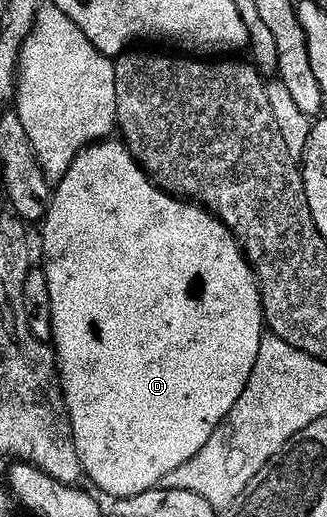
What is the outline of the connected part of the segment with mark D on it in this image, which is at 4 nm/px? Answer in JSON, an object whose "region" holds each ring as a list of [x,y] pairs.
{"region":[[[101,141],[92,144],[90,147],[84,148],[77,155],[76,160],[70,165],[70,169],[66,173],[66,177],[62,177],[60,183],[55,184],[52,192],[52,202],[48,204],[48,215],[42,221],[44,227],[44,263],[42,269],[46,273],[46,281],[50,285],[50,313],[52,314],[52,337],[51,346],[56,352],[56,365],[58,368],[58,382],[64,400],[64,406],[68,413],[68,420],[72,422],[72,437],[78,457],[84,466],[84,473],[87,482],[92,482],[97,487],[97,492],[105,491],[106,494],[112,495],[113,500],[129,499],[135,495],[141,495],[147,491],[160,487],[162,477],[166,477],[166,473],[174,473],[174,469],[178,469],[182,465],[186,465],[186,461],[190,461],[200,450],[202,445],[206,445],[206,441],[210,441],[210,437],[216,432],[217,427],[223,423],[224,418],[234,409],[234,405],[238,401],[238,397],[242,397],[242,393],[246,389],[246,385],[250,381],[250,373],[254,373],[254,365],[258,361],[258,349],[260,342],[264,340],[266,334],[266,324],[264,322],[264,306],[260,300],[260,286],[256,283],[256,273],[248,264],[247,257],[244,256],[240,249],[240,244],[230,233],[230,229],[222,220],[217,219],[211,211],[198,203],[177,199],[175,195],[168,195],[152,182],[147,173],[136,164],[136,158],[128,152],[128,148],[123,142]]]}

